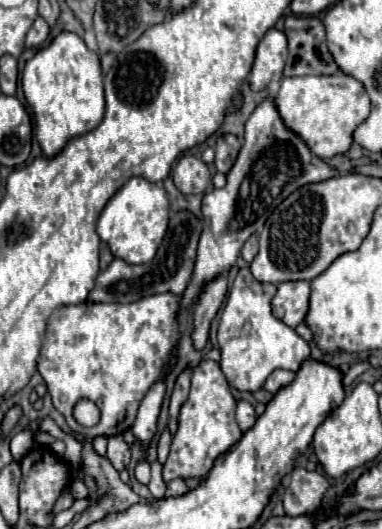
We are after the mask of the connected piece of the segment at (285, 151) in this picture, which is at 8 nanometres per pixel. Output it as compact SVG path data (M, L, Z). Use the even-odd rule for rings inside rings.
M264 99L246 123L244 145L240 149L234 167L226 175L228 177L226 185L222 189L214 189L204 195L202 201L204 229L198 243L196 269L188 289L184 291L180 309L186 309L194 303L206 281L228 271L236 263L236 257L240 255L244 241L252 233L262 229L264 221L270 217L274 207L278 207L292 191L296 191L306 183L324 181L334 175L336 171L330 165L318 159L296 133L284 127L274 101Z

